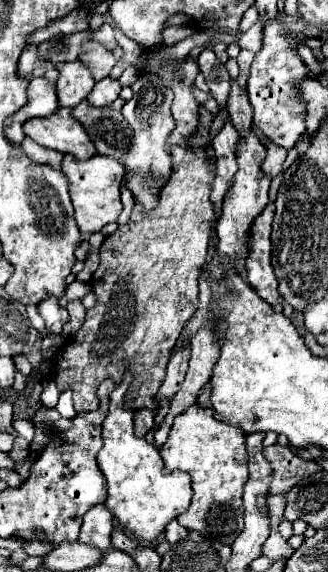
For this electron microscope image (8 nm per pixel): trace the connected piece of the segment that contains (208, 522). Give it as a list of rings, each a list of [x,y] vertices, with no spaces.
[[[191,405],[183,415],[175,417],[169,439],[161,445],[163,461],[169,469],[187,471],[193,479],[191,507],[177,521],[205,537],[231,545],[243,531],[243,485],[247,483],[247,449],[245,433],[239,427],[219,421],[210,408]]]

